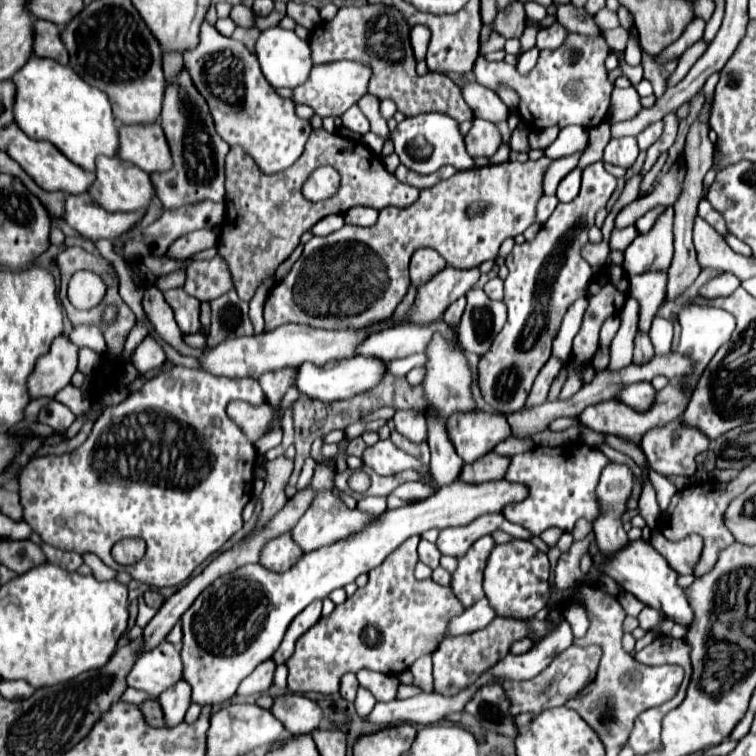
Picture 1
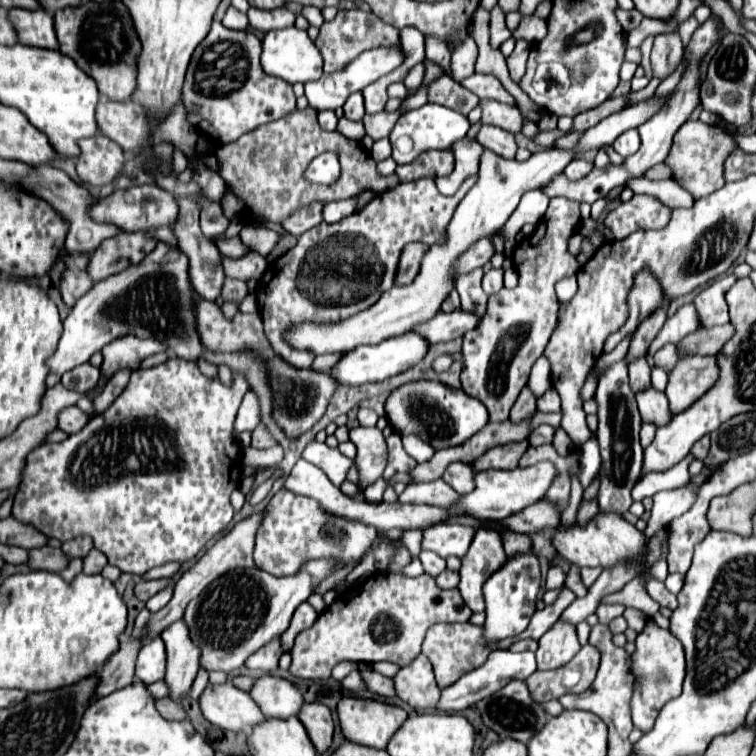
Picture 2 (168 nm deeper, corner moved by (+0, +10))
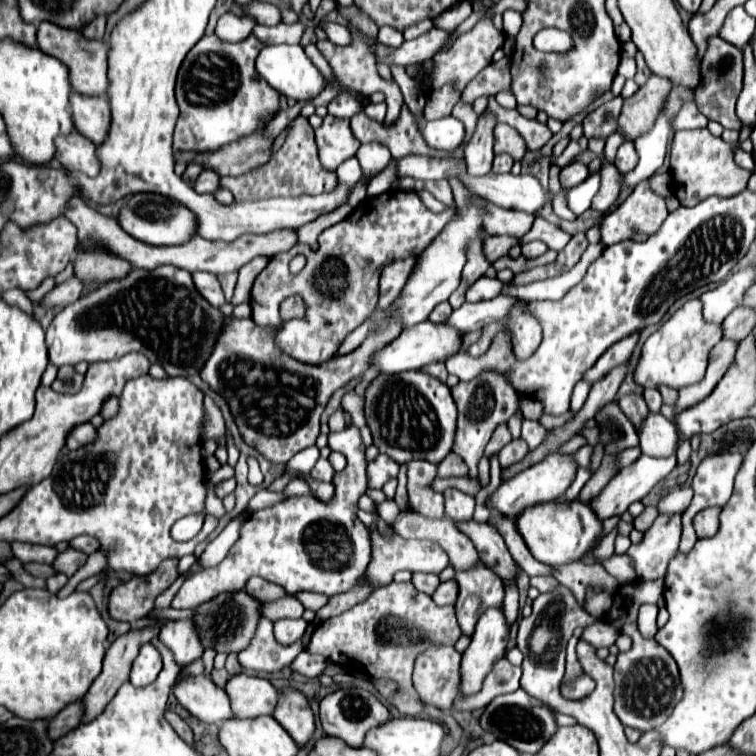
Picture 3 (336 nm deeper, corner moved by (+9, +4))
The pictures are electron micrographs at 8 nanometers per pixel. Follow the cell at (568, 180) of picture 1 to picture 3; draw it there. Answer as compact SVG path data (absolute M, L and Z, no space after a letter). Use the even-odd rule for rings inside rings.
M571 163L561 171L561 185L563 187L575 187L577 183L583 183L589 177L589 167L585 163Z

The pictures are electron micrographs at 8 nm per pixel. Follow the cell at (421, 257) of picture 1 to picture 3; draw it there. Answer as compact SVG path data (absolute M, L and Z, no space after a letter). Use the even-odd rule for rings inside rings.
M407 257L401 261L393 261L383 269L379 307L389 307L389 303L397 299L397 293L401 293L401 287L405 287L405 279L413 271L413 263L415 263L415 257Z

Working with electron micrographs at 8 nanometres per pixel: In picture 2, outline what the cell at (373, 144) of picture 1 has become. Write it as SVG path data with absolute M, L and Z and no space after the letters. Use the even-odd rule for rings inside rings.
M426 103L420 109L408 111L400 115L394 129L390 131L390 143L392 143L392 157L398 165L416 161L426 151L442 151L450 149L450 145L458 139L462 139L470 129L468 119L462 113L454 113L452 109L446 109L436 103Z

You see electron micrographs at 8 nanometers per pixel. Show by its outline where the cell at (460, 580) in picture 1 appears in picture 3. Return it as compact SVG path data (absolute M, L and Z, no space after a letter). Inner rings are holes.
M479 563L475 569L457 573L459 583L459 599L457 599L457 621L461 627L461 633L471 637L475 631L475 623L481 617L481 611L489 607L503 607L505 587L501 579L489 571L483 563Z

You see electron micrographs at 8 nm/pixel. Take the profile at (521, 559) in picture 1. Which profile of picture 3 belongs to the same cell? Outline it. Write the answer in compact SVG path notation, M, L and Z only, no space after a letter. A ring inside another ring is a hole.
M501 609L485 611L475 627L471 645L461 659L461 687L459 695L475 695L481 691L485 675L493 665L505 657L509 643L509 629Z

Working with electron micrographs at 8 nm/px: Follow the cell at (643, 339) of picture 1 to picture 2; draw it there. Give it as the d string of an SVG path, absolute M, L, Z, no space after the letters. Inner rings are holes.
M640 357L638 361L632 361L628 369L630 369L632 391L640 391L640 389L646 389L650 385L650 365L648 365L646 357Z

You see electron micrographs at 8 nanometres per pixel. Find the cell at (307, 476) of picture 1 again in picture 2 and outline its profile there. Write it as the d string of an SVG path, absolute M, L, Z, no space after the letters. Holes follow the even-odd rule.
M300 459L292 473L286 477L284 487L294 493L306 495L310 499L316 499L320 503L320 509L326 511L332 517L342 517L348 521L364 521L364 525L372 525L376 529L392 529L392 527L402 527L402 529L426 529L432 527L440 521L446 521L446 513L442 513L442 509L432 507L432 505L402 505L402 503L370 503L370 501L358 501L352 499L348 495L344 495L340 491L340 487L336 487L326 473L322 473L316 465L310 465L306 459Z

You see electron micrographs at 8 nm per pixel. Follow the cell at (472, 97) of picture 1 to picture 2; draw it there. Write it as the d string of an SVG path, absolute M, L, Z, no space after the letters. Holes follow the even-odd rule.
M480 101L482 123L498 125L510 133L518 133L522 127L522 115L516 105L502 105L500 101Z

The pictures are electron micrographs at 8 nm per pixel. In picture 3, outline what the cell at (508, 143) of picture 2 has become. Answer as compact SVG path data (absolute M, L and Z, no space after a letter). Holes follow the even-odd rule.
M495 155L493 173L509 173L513 167L513 159L509 155Z

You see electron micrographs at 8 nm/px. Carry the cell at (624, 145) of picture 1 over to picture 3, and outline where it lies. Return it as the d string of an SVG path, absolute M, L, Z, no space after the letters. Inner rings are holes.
M623 143L617 151L617 159L615 159L615 167L621 173L629 173L633 171L633 167L637 167L637 151L633 143Z

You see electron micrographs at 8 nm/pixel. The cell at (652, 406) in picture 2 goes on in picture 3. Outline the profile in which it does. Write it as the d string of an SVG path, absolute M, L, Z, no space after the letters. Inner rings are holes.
M649 413L645 419L641 433L641 451L653 457L669 457L677 451L677 431L671 421L667 421L661 413Z

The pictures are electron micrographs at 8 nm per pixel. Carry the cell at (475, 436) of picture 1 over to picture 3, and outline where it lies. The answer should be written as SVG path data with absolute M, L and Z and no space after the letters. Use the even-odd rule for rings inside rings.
M405 371L401 375L377 375L367 385L363 397L363 411L365 411L367 427L371 429L373 435L373 445L379 449L379 453L393 457L393 461L397 463L405 463L409 459L439 463L451 451L453 435L457 427L457 407L449 387L439 379L435 379L433 375L427 375L423 371Z

